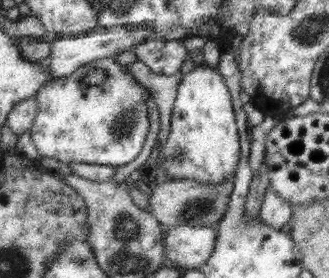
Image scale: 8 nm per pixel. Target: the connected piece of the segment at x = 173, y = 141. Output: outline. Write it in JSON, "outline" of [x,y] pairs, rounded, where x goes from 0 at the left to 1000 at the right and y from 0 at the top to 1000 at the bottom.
{"outline":[[[599,223],[574,263],[553,270],[538,306],[535,345],[517,414],[517,468],[495,522],[474,529],[489,547],[489,615],[508,647],[593,647],[614,662],[669,662],[702,647],[726,572],[726,475],[714,460],[696,327],[657,248]]]}

